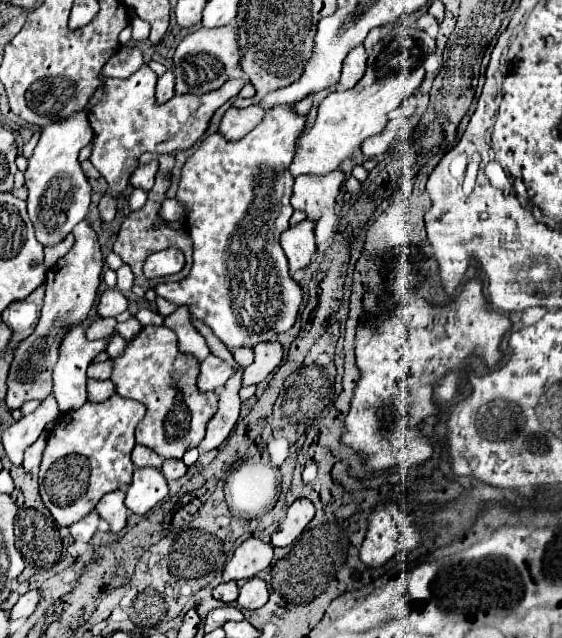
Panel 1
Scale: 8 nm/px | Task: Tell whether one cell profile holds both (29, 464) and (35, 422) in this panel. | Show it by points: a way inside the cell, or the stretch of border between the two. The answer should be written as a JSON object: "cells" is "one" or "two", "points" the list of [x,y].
{"cells":"two","points":[[21,466],[24,460],[25,452],[38,440],[38,437],[40,437],[40,435],[43,432],[48,431]]}

